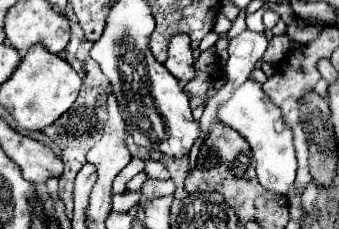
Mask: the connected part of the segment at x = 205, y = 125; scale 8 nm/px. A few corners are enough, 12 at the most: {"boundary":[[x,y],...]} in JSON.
{"boundary":[[245,30],[229,44],[225,84],[207,100],[201,138],[189,152],[189,172],[217,110],[249,78],[267,48],[263,32]]}

